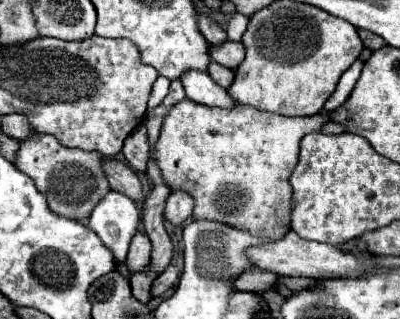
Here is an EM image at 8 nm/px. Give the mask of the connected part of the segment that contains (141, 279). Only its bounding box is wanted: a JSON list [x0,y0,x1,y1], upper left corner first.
[129,264,155,302]

